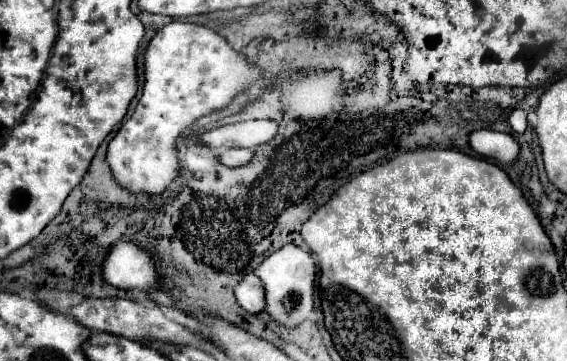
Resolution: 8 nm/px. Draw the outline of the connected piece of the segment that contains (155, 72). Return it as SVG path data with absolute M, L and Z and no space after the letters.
M174 21L164 25L150 41L146 53L146 81L136 111L126 119L108 145L108 163L116 181L130 191L162 193L178 177L176 137L198 117L228 105L250 87L262 71L244 61L216 31Z

